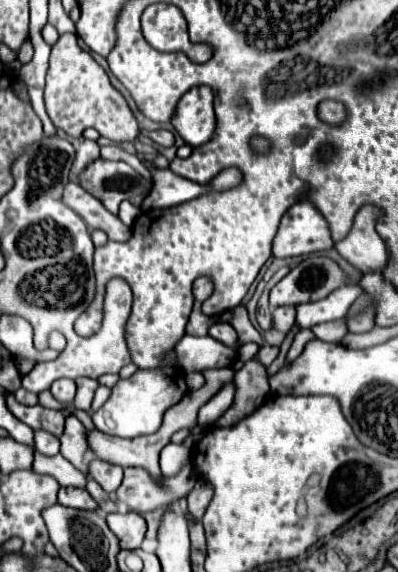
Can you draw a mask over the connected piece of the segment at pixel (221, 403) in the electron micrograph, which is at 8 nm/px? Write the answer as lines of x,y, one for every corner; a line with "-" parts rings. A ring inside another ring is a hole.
227,384
217,396
213,396
199,412
199,426
213,426
215,420
229,408
229,404
233,402
233,394
235,394
235,386

